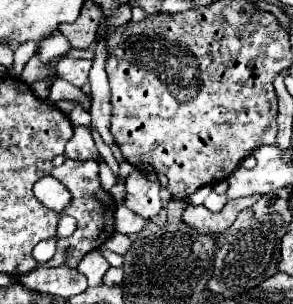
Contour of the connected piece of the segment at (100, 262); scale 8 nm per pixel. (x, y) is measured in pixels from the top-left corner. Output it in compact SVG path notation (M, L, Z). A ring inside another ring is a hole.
M100 250L88 252L88 256L78 264L78 270L86 276L90 286L100 286L104 272L110 268L106 258L100 254Z

